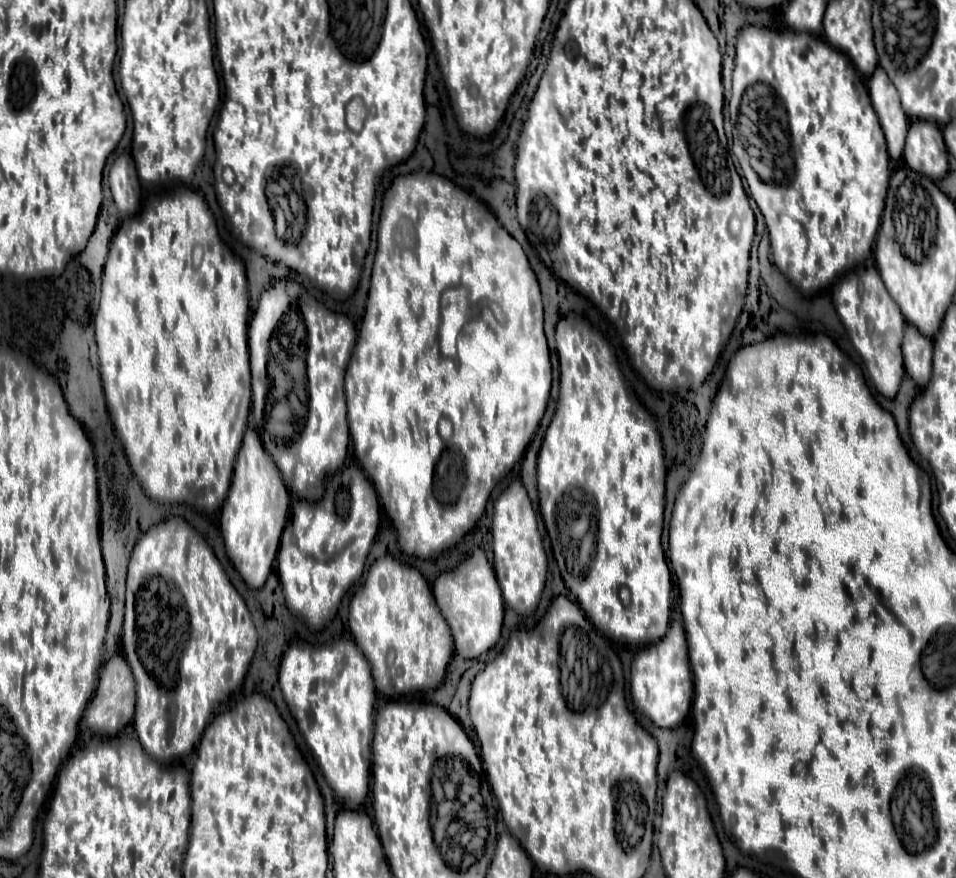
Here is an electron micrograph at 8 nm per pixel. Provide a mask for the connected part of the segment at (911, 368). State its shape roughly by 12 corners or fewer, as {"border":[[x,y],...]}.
{"border":[[907,327],[903,361],[919,387],[931,379],[931,341]]}

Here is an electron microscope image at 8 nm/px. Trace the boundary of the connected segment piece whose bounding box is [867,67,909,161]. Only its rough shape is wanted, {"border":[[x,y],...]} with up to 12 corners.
{"border":[[881,67],[869,97],[885,133],[889,157],[899,161],[909,121],[897,89]]}

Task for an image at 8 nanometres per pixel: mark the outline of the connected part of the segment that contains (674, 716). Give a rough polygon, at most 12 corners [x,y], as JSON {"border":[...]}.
{"border":[[685,631],[631,665],[631,699],[657,727],[689,713],[693,679]]}

